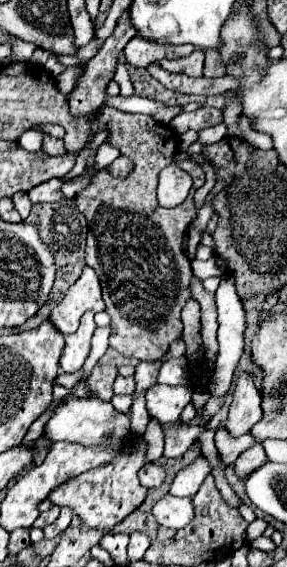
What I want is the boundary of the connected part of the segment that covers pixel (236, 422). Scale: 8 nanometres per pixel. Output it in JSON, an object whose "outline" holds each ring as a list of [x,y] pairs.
{"outline":[[[242,374],[236,382],[234,390],[234,400],[228,410],[228,420],[226,420],[226,430],[230,436],[242,436],[250,432],[250,428],[262,418],[262,408],[260,408],[260,392],[252,382],[250,374]]]}

